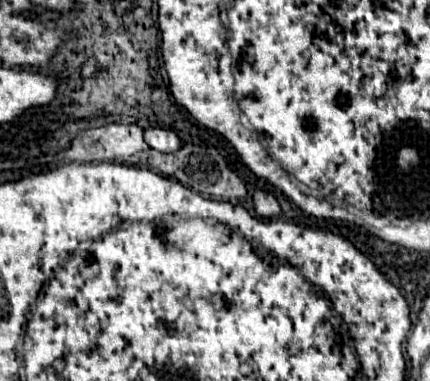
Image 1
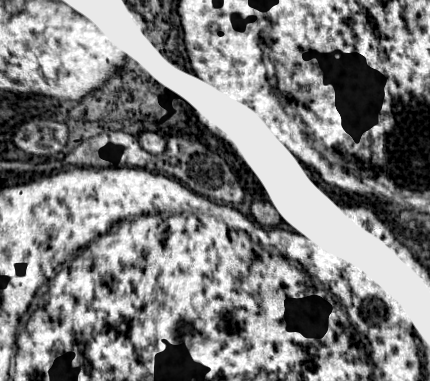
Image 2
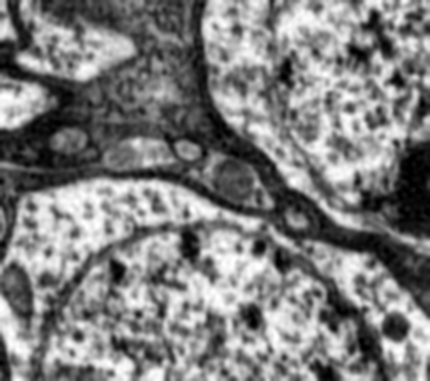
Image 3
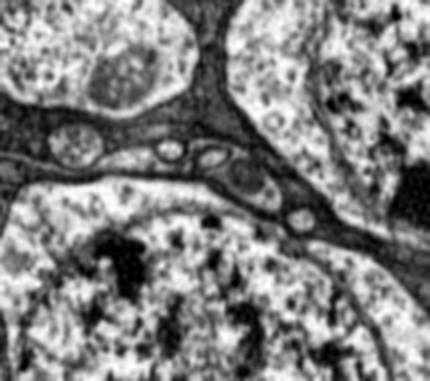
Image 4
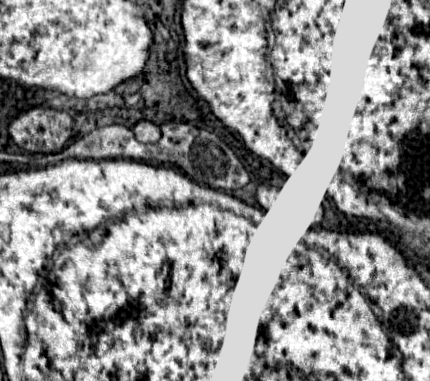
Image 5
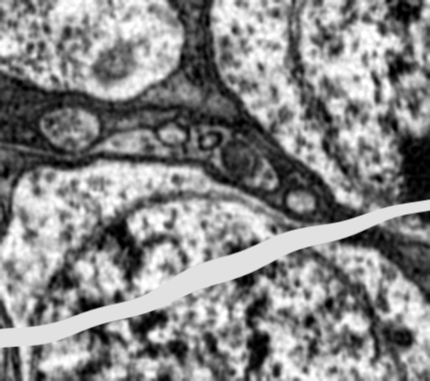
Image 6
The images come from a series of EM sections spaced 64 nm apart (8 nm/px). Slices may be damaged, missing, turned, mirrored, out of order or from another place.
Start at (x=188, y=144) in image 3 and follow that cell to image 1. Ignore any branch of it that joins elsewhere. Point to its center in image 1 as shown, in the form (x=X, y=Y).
(x=164, y=140)

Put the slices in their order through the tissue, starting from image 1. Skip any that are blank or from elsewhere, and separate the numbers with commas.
1, 3, 2, 5, 6, 4

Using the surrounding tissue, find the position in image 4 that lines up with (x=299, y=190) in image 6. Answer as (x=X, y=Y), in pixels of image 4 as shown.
(x=297, y=209)

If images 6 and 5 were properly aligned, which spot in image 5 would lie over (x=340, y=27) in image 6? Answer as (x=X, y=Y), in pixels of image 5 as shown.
(x=318, y=32)

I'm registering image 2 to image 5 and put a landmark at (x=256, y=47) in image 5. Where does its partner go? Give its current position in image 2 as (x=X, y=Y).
(x=260, y=29)

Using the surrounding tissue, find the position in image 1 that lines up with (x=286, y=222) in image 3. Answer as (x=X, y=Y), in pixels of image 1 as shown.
(x=258, y=205)

